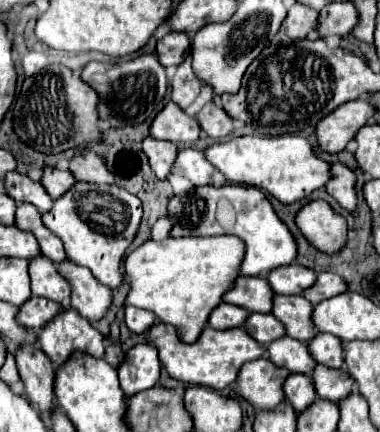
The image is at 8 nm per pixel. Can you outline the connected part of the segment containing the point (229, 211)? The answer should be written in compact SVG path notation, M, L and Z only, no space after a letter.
M198 186L168 202L168 218L172 220L170 236L220 236L232 234L244 240L246 254L240 264L244 276L266 276L272 268L286 266L296 258L296 242L288 228L276 216L272 204L262 190L254 186Z

